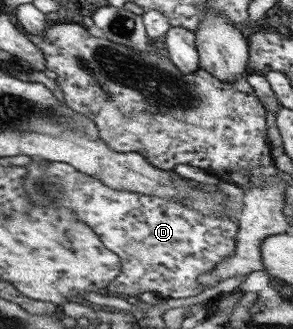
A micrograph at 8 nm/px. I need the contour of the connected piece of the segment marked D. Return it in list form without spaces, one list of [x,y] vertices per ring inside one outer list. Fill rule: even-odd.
[[[32,159],[24,167],[27,174],[21,187],[31,205],[69,209],[120,259],[120,273],[107,284],[109,293],[137,297],[151,291],[159,298],[171,299],[196,295],[203,291],[197,276],[211,272],[219,260],[233,253],[238,225],[221,213],[203,215],[181,201],[111,189],[63,162],[43,162],[41,166]]]

